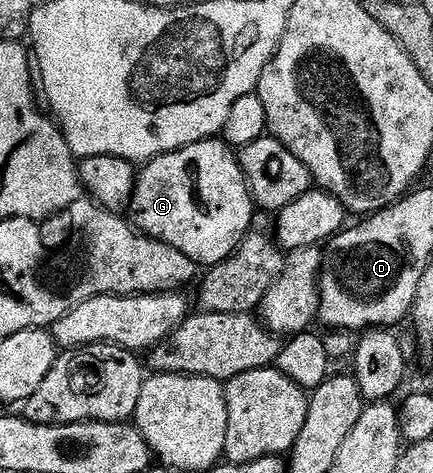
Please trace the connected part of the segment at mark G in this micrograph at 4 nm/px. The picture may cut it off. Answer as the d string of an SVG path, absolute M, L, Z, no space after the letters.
M212 138L144 163L137 172L135 193L131 195L129 205L129 220L142 235L160 240L162 244L172 244L196 266L212 266L233 255L245 235L252 230L251 217L256 211L236 149L221 138Z

